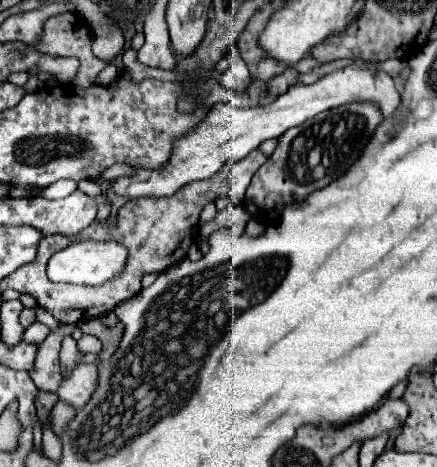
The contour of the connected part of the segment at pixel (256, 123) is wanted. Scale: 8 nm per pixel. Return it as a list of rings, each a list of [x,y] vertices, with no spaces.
[[[348,66],[344,70],[332,72],[318,82],[306,86],[306,84],[294,84],[290,86],[282,96],[278,96],[272,104],[256,106],[256,108],[236,108],[226,102],[218,102],[208,112],[206,120],[190,134],[182,136],[172,146],[172,156],[164,164],[164,168],[156,170],[142,170],[136,168],[136,174],[130,178],[116,178],[112,182],[112,188],[116,194],[126,194],[130,198],[140,196],[154,196],[164,198],[174,194],[184,184],[190,184],[194,180],[206,180],[214,176],[222,164],[236,162],[246,158],[252,150],[256,150],[264,140],[268,138],[280,138],[288,128],[302,124],[316,114],[350,104],[350,102],[372,102],[380,108],[384,118],[392,118],[396,110],[400,108],[400,92],[394,86],[394,80],[386,72],[370,72],[358,66]]]

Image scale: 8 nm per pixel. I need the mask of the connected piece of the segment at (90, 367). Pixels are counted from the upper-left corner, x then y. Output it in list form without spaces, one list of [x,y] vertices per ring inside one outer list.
[[[80,364],[68,380],[62,382],[58,396],[74,406],[76,410],[82,410],[86,402],[92,398],[94,390],[98,386],[98,366],[96,364]]]

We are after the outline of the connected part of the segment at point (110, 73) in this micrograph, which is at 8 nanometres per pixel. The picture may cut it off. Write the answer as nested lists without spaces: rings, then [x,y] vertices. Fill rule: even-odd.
[[[108,64],[108,66],[98,74],[96,84],[100,84],[100,86],[108,86],[108,84],[112,84],[116,78],[118,78],[118,70],[116,70],[116,66],[114,66],[114,64]]]

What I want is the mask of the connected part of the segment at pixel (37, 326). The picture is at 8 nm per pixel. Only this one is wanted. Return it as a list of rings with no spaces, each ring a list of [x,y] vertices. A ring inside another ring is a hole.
[[[34,322],[32,326],[28,326],[28,330],[24,334],[24,342],[36,342],[36,344],[40,344],[48,334],[50,334],[50,328],[46,324]]]

